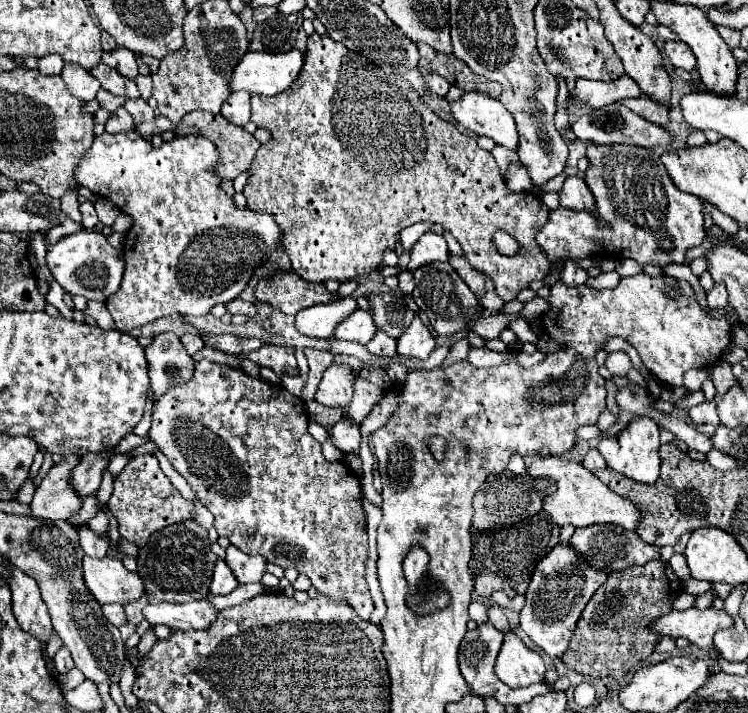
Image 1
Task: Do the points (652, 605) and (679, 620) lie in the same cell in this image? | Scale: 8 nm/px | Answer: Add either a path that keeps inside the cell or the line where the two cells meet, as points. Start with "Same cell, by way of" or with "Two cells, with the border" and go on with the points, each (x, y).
Two cells, with the border (662, 638), (651, 633), (648, 626), (665, 613), (673, 610)

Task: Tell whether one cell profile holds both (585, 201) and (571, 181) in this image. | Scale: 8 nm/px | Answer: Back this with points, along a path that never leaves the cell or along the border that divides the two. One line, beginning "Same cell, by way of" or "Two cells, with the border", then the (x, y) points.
Same cell, by way of (587, 195)

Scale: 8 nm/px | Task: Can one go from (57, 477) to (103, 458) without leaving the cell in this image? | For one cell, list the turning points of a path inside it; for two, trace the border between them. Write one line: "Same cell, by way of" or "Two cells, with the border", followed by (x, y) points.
Two cells, with the border (80, 456), (77, 466), (71, 469), (68, 482), (71, 489), (82, 500)

